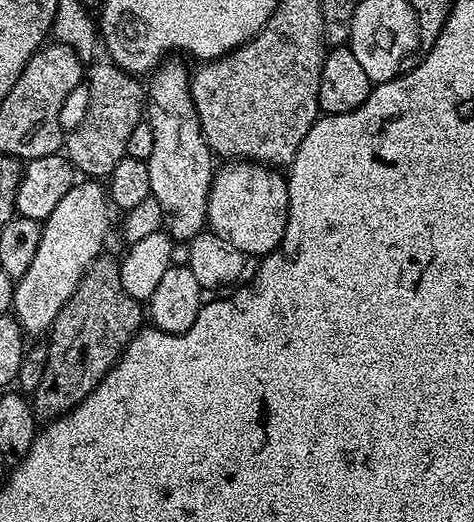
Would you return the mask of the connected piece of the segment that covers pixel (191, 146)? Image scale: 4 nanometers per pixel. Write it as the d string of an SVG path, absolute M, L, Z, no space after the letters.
M167 59L150 74L151 86L145 89L149 98L149 120L153 127L153 155L146 161L149 167L151 196L161 203L163 229L176 242L190 242L204 232L207 225L207 204L211 181L217 168L213 154L197 119L191 98L192 74L179 61Z

